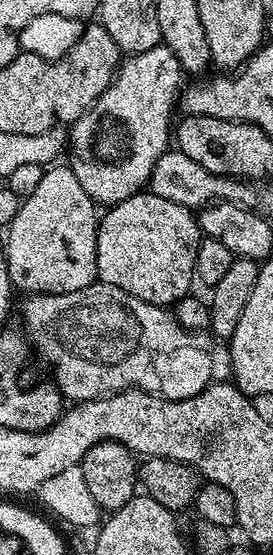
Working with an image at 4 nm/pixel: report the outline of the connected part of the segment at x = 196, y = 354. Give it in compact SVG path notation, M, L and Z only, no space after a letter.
M97 279L82 291L34 293L23 300L22 332L35 356L37 353L48 364L60 396L69 402L93 401L126 389L141 389L166 401L181 401L198 395L210 384L224 383L231 378L232 357L227 344L217 343L207 332L192 333L182 328L165 306L148 305L105 281Z

